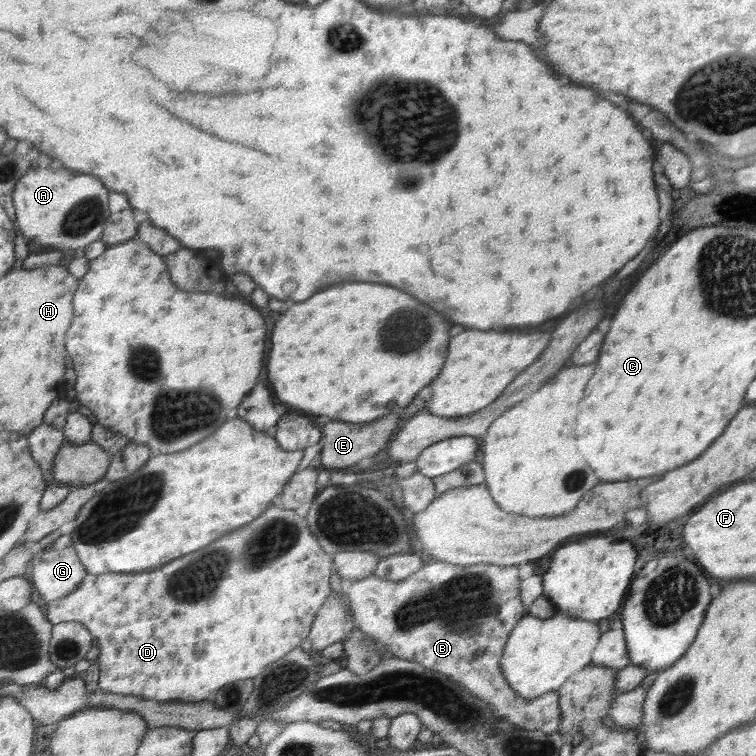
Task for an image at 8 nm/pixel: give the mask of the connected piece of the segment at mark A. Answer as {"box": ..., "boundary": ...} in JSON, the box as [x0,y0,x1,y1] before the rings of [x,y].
{"box":[12,164,112,240],"boundary":[[[60,164],[60,168],[56,170],[54,166],[40,166],[33,168],[18,184],[15,193],[12,195],[17,207],[17,221],[18,229],[21,234],[30,236],[30,240],[34,240],[36,236],[42,236],[48,230],[60,230],[60,226],[68,220],[70,212],[76,210],[78,206],[90,202],[96,198],[96,226],[106,222],[110,212],[110,198],[112,190],[106,188],[106,184],[92,174],[84,174],[83,172],[76,172],[74,169],[68,169]]]}

